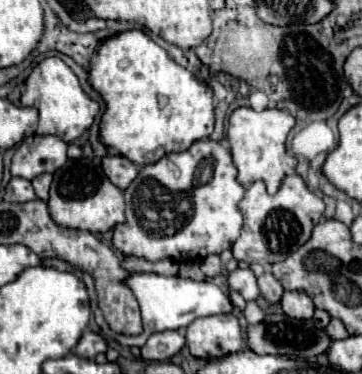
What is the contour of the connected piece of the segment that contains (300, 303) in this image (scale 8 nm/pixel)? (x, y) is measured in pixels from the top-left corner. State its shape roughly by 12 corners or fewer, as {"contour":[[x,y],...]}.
{"contour":[[285,291],[281,307],[293,319],[311,319],[311,297],[301,291]]}

